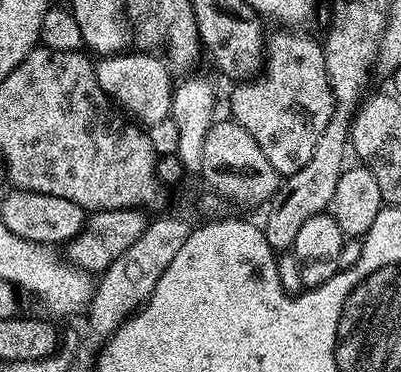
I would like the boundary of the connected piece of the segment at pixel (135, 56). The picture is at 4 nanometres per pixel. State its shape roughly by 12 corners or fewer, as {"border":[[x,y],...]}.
{"border":[[148,50],[105,55],[100,88],[144,126],[169,117],[169,63]]}

